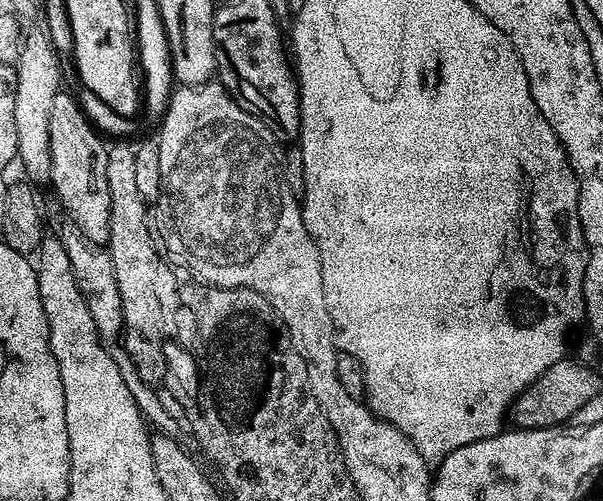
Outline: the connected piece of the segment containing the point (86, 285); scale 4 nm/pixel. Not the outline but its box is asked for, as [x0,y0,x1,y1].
[57,221,180,436]

